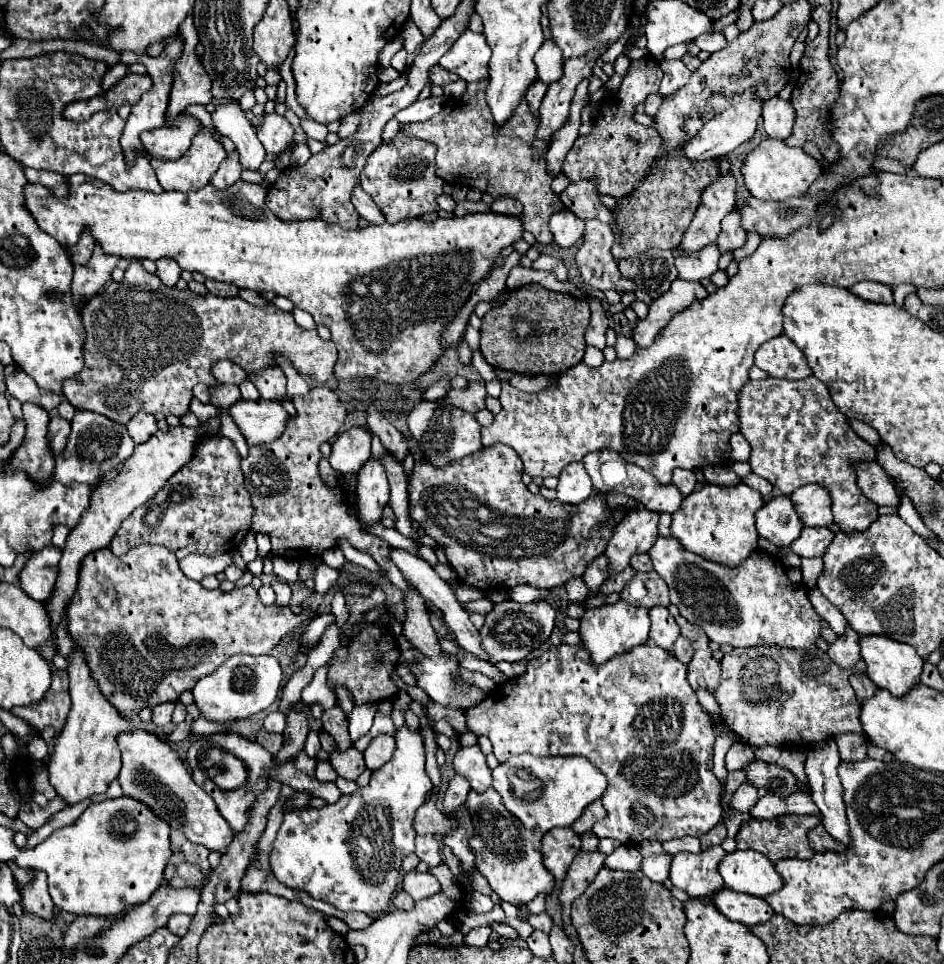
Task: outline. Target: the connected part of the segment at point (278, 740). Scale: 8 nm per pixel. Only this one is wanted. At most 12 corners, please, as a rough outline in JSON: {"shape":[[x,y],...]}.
{"shape":[[257,730],[257,744],[277,752],[283,744],[281,734]]}

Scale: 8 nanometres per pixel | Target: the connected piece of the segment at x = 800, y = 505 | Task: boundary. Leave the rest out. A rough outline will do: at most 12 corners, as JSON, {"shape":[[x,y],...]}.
{"shape":[[819,484],[791,500],[805,526],[833,524],[831,496]]}

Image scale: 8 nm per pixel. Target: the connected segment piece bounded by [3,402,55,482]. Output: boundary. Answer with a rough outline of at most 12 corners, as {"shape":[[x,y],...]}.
{"shape":[[25,402],[25,442],[3,472],[25,470],[51,480],[55,458],[47,442],[49,414]]}

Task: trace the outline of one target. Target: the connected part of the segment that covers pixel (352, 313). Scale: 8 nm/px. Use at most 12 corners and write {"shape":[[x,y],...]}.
{"shape":[[265,188],[69,196],[71,248],[173,258],[331,330],[335,376],[413,384],[491,260],[501,214],[343,230]]}

